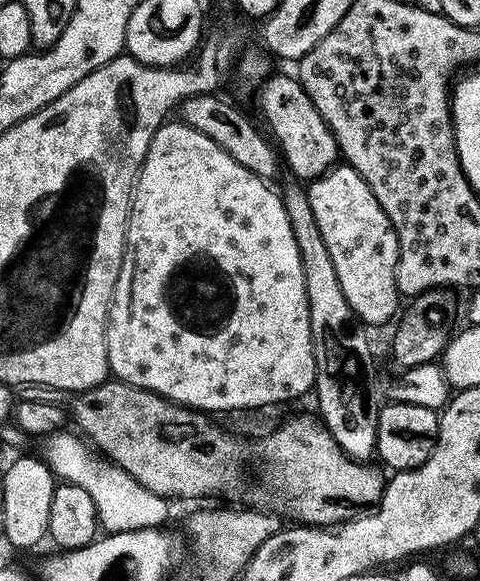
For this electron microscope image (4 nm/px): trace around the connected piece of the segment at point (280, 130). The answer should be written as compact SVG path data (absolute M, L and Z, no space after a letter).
M272 74L262 84L263 92L259 95L259 107L263 110L263 119L267 122L270 138L281 156L282 162L296 175L296 180L310 181L319 179L336 166L340 158L339 146L329 129L325 125L325 117L317 113L317 105L305 93L305 89L298 78L287 75Z

